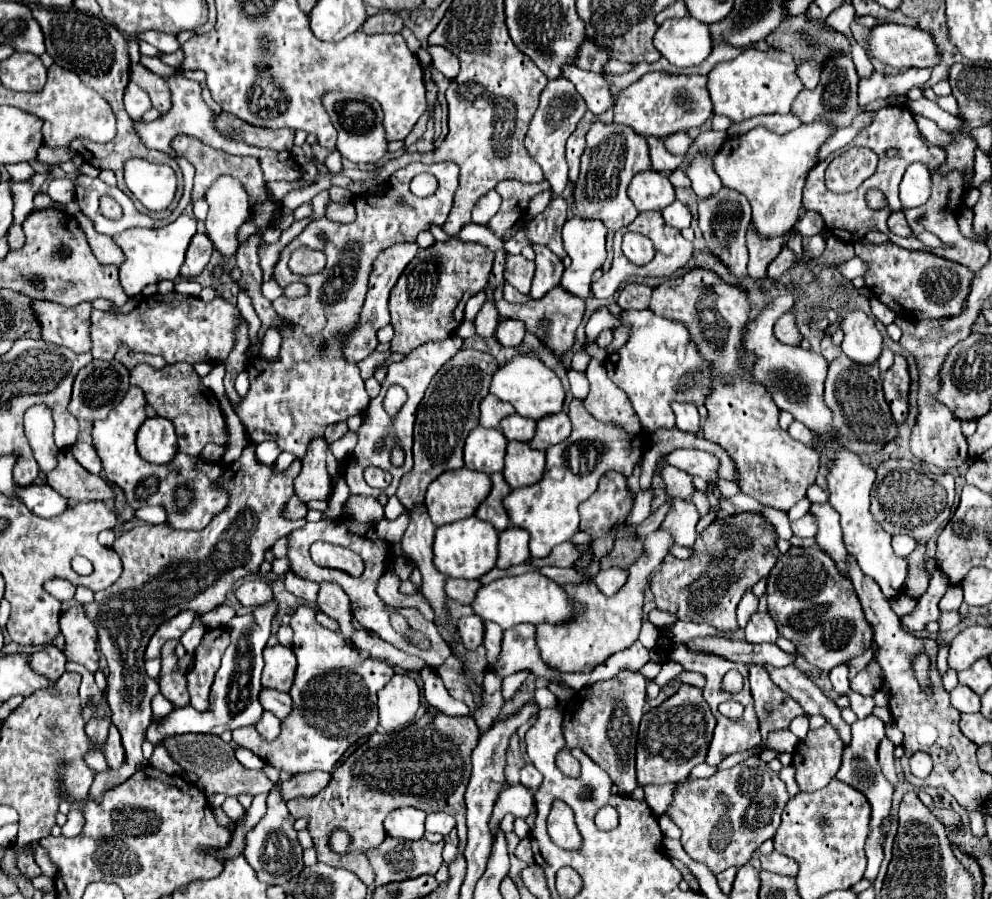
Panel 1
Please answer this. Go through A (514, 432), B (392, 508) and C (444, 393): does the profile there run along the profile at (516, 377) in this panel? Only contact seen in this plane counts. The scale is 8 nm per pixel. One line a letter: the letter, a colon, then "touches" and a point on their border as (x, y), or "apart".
A: touches (524, 416)
B: apart
C: touches (491, 380)

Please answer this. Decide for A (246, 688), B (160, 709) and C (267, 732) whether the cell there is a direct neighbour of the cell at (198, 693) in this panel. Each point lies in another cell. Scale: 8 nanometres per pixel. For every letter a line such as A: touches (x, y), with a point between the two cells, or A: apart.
A: touches (214, 677)
B: apart
C: apart

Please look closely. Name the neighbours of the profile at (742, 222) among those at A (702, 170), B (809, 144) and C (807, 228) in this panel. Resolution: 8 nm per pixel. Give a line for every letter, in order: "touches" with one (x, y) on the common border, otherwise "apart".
A: touches (711, 195)
B: touches (742, 195)
C: apart

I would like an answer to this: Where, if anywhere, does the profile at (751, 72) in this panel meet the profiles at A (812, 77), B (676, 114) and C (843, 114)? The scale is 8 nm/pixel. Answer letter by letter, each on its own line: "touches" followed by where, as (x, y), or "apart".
A: touches (799, 79)
B: touches (711, 104)
C: touches (795, 99)

